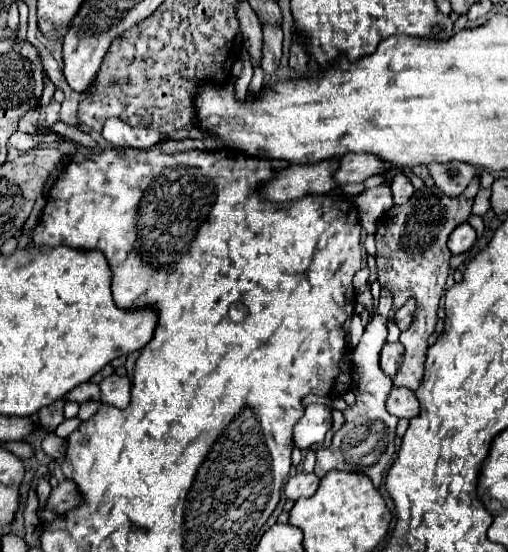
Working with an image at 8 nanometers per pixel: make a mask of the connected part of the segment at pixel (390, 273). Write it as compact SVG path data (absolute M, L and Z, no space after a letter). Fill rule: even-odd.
M479 177L467 185L467 189L459 197L445 197L445 193L439 193L439 189L425 187L421 191L415 191L415 195L405 205L395 205L389 209L375 233L377 243L377 271L379 271L379 283L383 287L389 287L393 293L393 309L399 309L409 297L415 297L417 311L413 317L413 323L407 331L401 333L401 343L405 345L405 357L403 363L393 377L393 387L407 387L415 391L419 387L419 381L425 371L425 351L429 347L429 337L435 331L437 323L437 307L439 299L445 293L445 281L449 275L449 249L447 249L447 237L451 231L465 223L471 215L473 197L479 191Z

